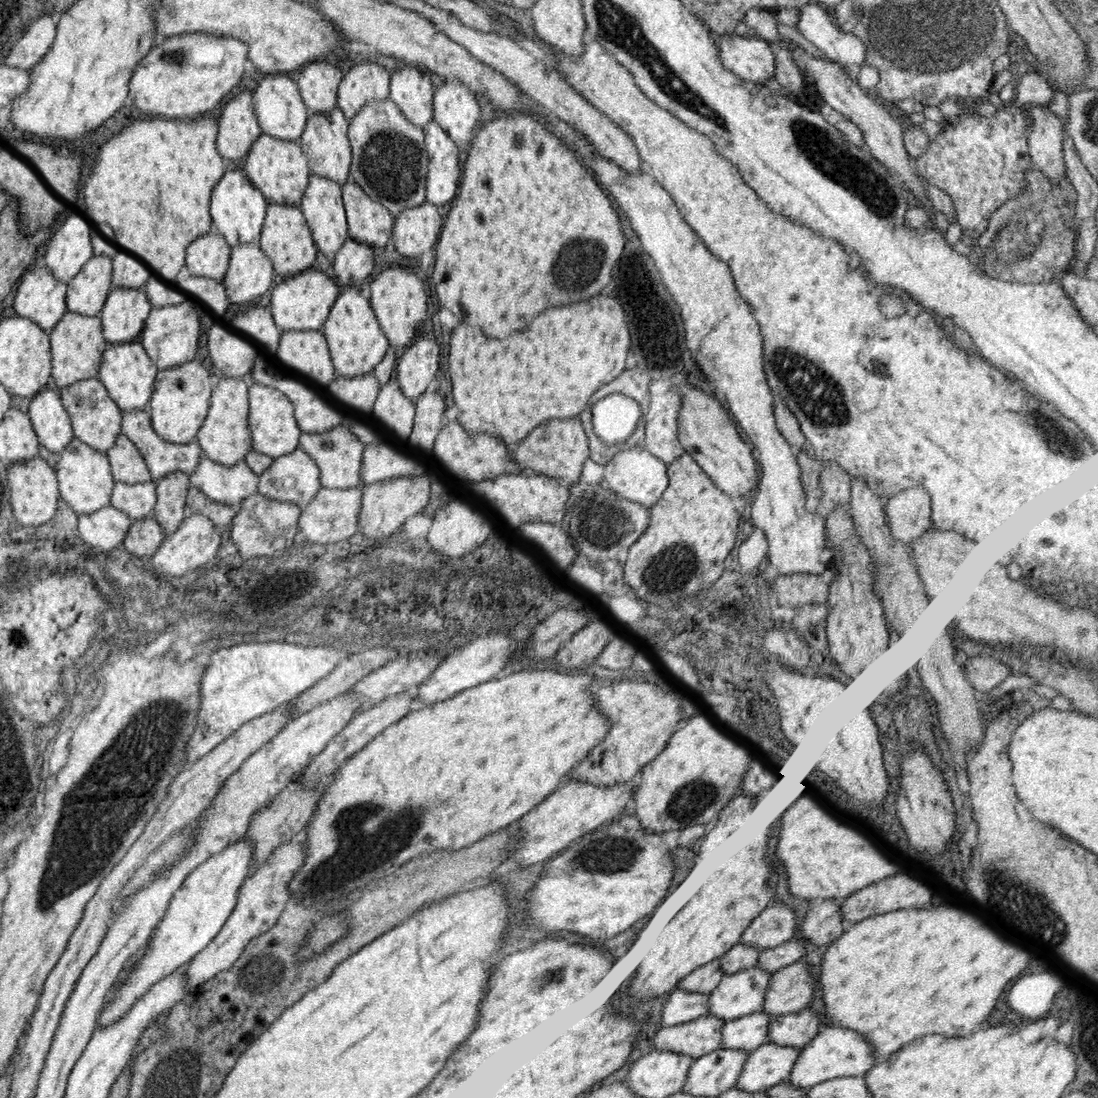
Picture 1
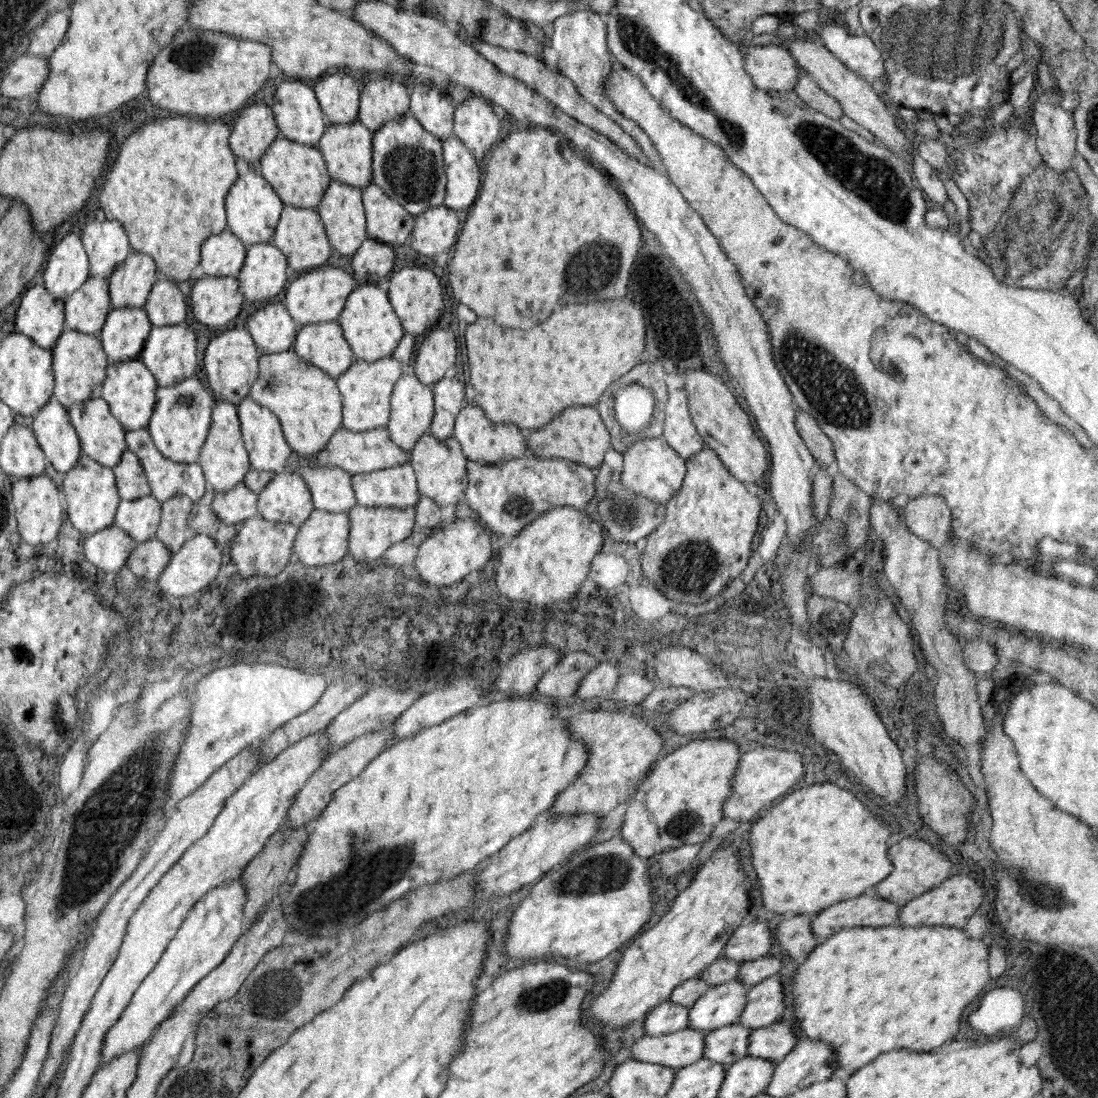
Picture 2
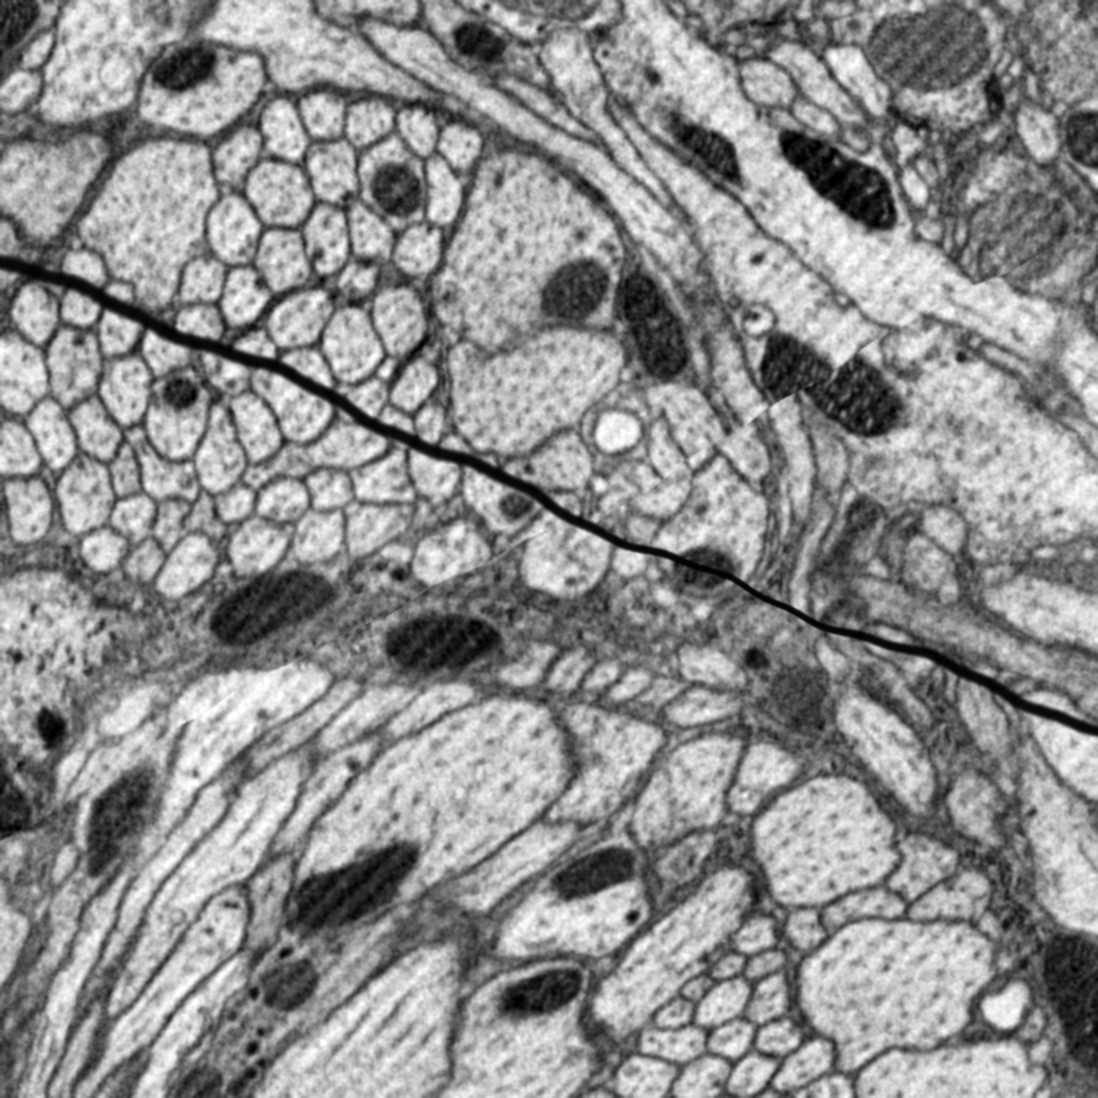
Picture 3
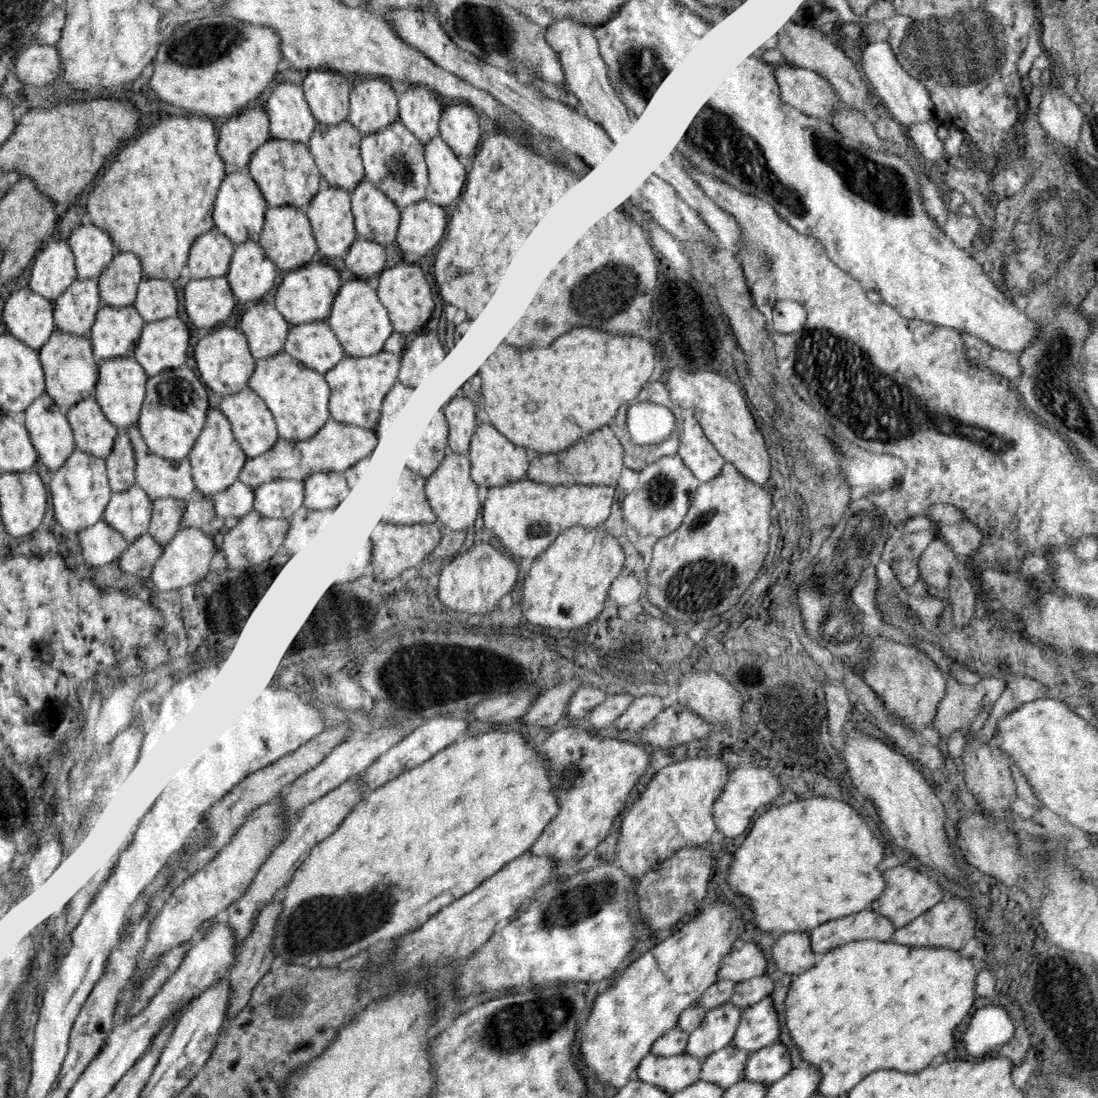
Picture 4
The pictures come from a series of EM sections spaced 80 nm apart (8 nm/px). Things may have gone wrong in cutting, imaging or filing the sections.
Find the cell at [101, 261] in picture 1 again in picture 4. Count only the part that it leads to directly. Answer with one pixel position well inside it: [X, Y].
[75, 311]

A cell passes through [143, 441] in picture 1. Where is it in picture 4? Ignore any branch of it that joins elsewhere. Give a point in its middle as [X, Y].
[160, 478]

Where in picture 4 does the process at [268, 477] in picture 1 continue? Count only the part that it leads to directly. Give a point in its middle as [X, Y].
[282, 499]

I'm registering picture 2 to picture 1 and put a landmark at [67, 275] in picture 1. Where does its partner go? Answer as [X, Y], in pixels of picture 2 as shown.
[65, 289]

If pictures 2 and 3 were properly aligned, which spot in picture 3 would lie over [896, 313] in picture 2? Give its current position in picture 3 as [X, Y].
[880, 327]

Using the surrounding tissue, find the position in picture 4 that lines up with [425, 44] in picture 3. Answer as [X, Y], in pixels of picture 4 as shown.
[426, 22]

